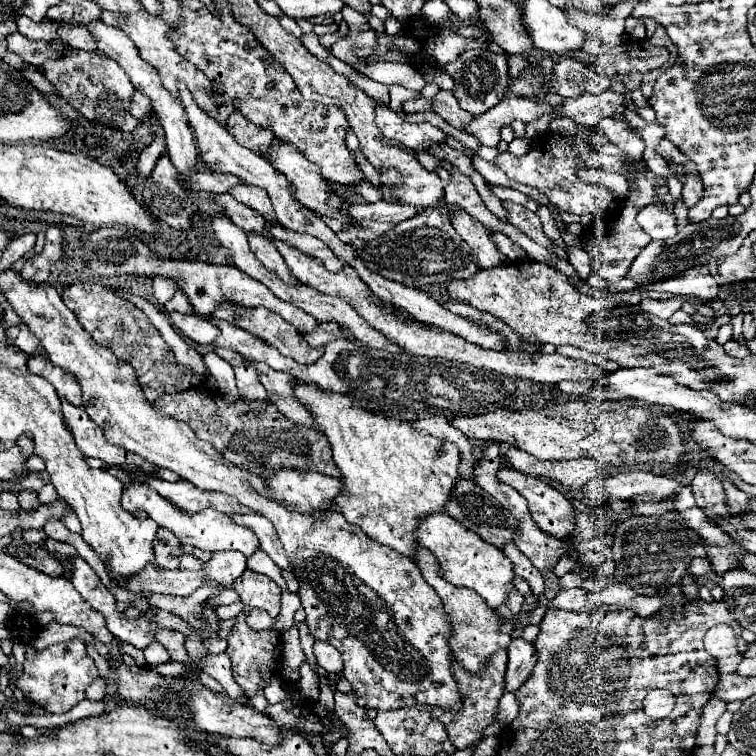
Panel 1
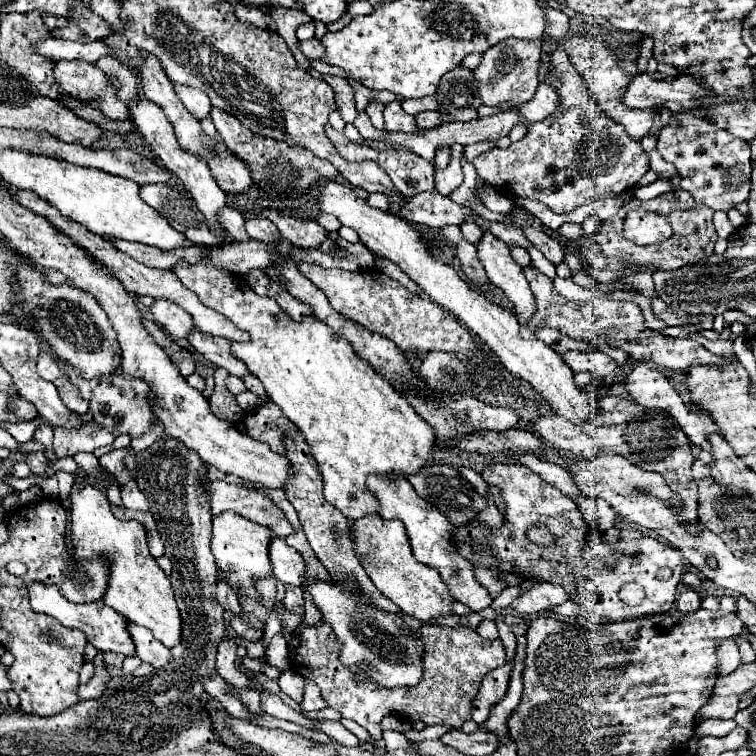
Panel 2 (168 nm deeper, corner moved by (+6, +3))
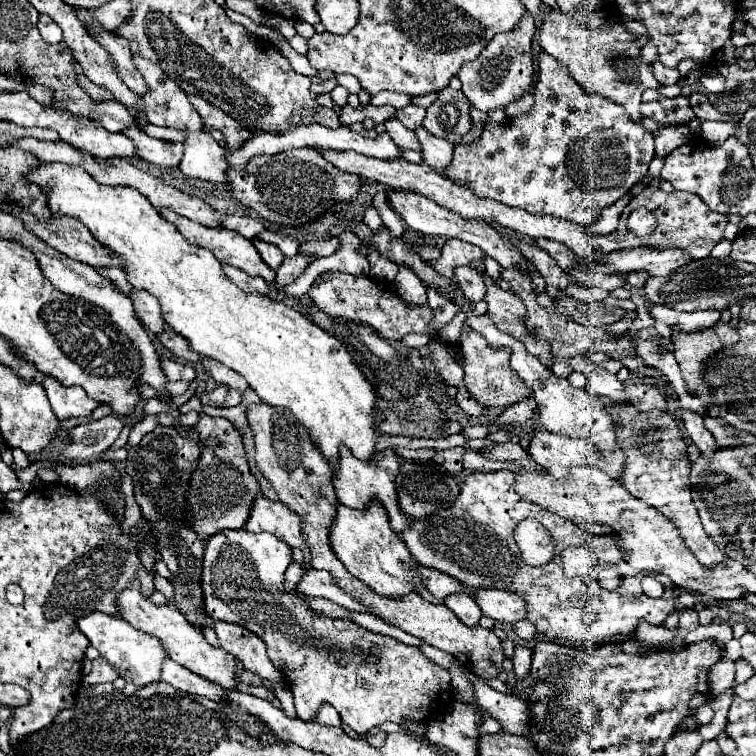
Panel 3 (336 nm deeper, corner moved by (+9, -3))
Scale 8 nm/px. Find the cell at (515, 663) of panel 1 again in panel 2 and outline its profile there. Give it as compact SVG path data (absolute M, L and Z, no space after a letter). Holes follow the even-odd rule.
M507 662L495 670L491 670L483 682L481 682L481 690L477 694L477 706L473 706L473 720L483 726L483 722L489 716L491 706L495 706L507 692L509 686L509 676L513 670L513 662Z

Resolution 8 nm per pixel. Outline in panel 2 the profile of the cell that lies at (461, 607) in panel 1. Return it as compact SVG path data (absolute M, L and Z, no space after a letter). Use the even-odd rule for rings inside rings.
M369 516L353 522L353 534L357 536L357 558L361 560L365 572L369 574L373 584L401 608L403 614L425 624L453 614L453 594L449 592L445 580L437 570L415 560L409 536L401 522L383 520L381 516Z

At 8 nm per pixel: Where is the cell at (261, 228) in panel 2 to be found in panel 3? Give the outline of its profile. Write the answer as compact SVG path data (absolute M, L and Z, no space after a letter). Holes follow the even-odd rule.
M252 240L252 242L254 242L254 246L256 246L260 258L262 258L272 270L278 270L280 264L282 264L284 254L282 254L274 244L266 244L266 242L260 242L260 240Z

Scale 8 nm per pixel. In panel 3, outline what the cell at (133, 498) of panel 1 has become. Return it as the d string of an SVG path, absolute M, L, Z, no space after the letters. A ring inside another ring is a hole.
M248 530L220 532L205 541L202 594L206 616L238 624L266 642L268 658L288 680L300 720L312 720L322 704L332 704L344 724L360 734L366 734L384 722L402 724L404 718L430 722L432 714L442 712L444 716L450 710L454 700L450 692L450 672L446 668L428 660L414 646L370 632L348 618L330 618L314 612L306 600L300 598L296 588L286 590L284 586L284 574L292 562L290 548L274 534L250 534Z

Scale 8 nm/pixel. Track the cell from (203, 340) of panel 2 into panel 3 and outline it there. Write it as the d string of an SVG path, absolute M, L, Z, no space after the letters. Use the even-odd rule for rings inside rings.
M164 326L164 330L158 334L158 340L172 356L176 356L180 360L186 360L186 362L198 362L200 360L200 356L196 352L190 352L186 340L182 340L182 336L178 336L170 326Z

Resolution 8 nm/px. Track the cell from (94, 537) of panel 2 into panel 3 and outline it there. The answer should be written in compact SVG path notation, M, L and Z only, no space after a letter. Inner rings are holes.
M130 586L126 592L122 592L118 596L118 610L122 612L124 620L134 624L134 628L140 628L142 632L148 632L148 634L160 638L174 662L178 662L180 666L188 668L190 672L202 676L204 680L218 684L222 690L236 690L236 680L234 680L236 678L236 660L234 660L234 656L230 656L222 648L210 646L204 640L202 632L198 628L194 628L178 610L172 610L166 604L156 606L152 600L148 600L140 594L138 586Z

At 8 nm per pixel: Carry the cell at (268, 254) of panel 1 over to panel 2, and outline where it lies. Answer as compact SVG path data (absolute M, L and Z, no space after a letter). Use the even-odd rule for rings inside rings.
M225 208L221 210L221 224L229 230L229 234L239 242L239 240L251 240L245 226L243 226L243 216L237 210Z

